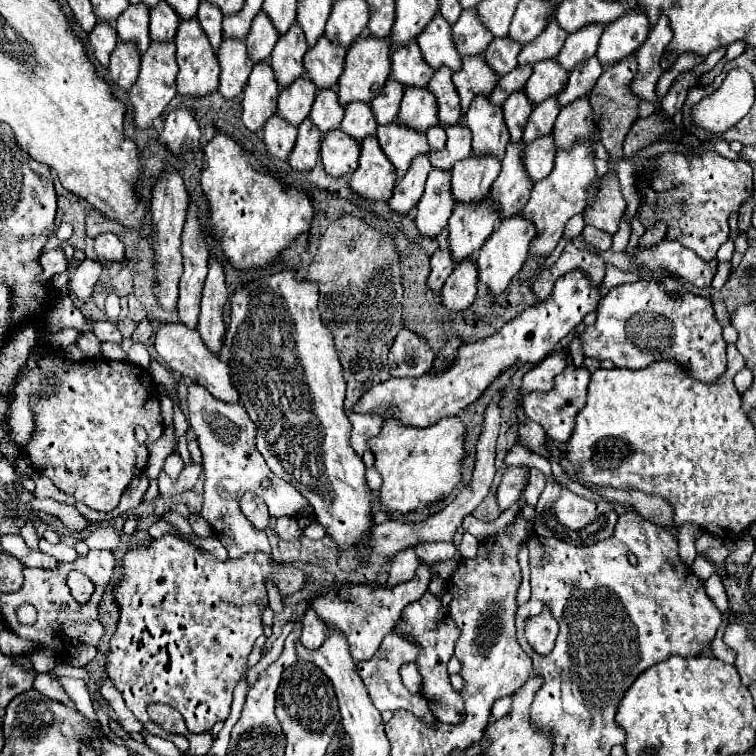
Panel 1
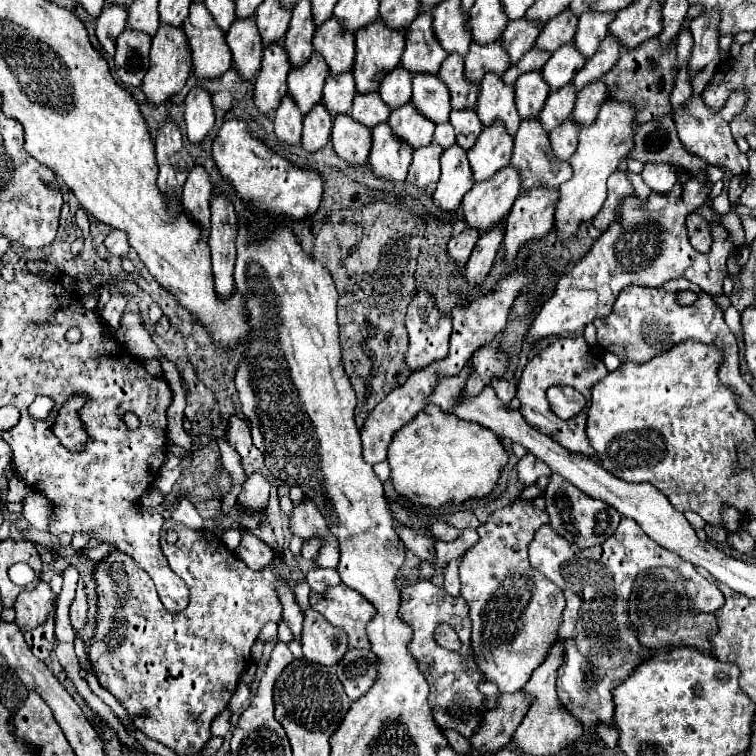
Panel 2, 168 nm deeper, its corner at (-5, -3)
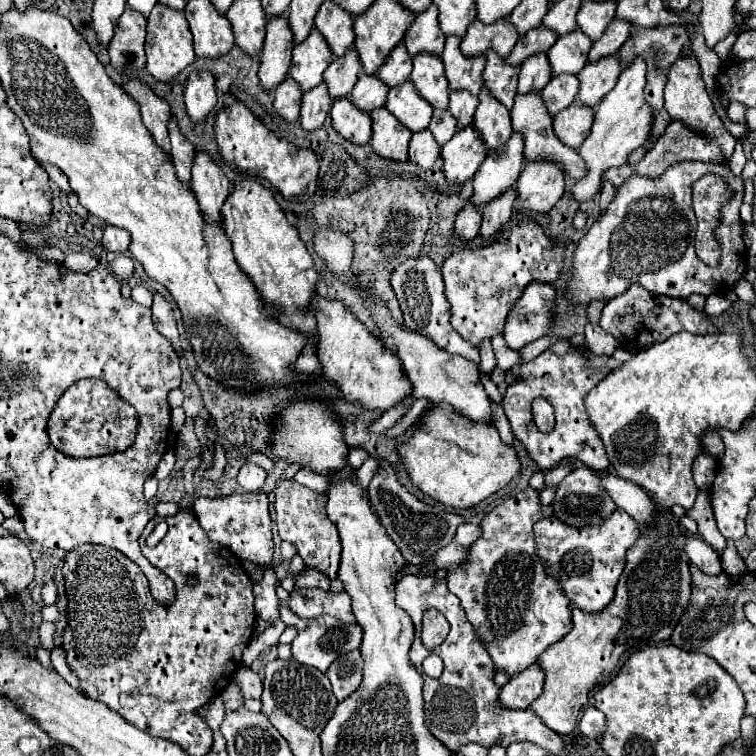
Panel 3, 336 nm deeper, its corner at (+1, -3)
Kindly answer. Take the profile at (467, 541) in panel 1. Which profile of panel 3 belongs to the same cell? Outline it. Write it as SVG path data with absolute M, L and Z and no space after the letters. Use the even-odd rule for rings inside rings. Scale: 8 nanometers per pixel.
M463 523L457 527L457 535L455 535L455 543L461 545L473 545L477 539L481 537L481 527L473 525L473 523Z

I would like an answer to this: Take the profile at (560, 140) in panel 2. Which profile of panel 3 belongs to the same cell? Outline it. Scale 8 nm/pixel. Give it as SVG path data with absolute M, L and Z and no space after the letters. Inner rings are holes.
M569 105L553 117L553 129L561 143L577 149L589 135L593 125L593 109L585 105Z

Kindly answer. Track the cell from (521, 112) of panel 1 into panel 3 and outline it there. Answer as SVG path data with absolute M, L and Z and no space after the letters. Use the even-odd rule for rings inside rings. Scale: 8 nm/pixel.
M545 53L533 55L533 59L525 59L519 73L519 85L517 93L529 93L529 91L541 91L549 79L553 77L551 63Z

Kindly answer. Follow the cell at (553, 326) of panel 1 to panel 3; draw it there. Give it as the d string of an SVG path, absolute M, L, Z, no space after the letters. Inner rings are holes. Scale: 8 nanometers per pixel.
M679 161L665 169L659 177L641 177L633 175L629 177L621 187L617 187L613 201L609 207L601 213L601 217L591 225L585 237L581 237L575 255L573 255L573 279L569 281L567 297L571 303L591 303L597 299L613 299L621 293L625 293L631 285L641 285L647 291L655 295L667 295L667 297L681 297L687 299L693 293L699 295L723 295L727 289L731 291L735 283L745 275L747 271L747 247L743 243L743 221L739 215L739 207L743 203L743 179L733 175L727 165L715 165L715 163L701 163L701 161ZM705 173L723 173L725 179L731 181L731 187L735 191L733 199L729 201L729 207L723 211L721 227L717 227L717 241L721 243L721 265L711 269L705 265L695 253L694 241L697 229L696 217L691 205L691 185Z

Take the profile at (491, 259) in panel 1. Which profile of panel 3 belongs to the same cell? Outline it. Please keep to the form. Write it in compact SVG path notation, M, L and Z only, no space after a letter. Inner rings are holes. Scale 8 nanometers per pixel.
M527 161L517 181L517 205L547 213L565 193L565 171L553 161Z

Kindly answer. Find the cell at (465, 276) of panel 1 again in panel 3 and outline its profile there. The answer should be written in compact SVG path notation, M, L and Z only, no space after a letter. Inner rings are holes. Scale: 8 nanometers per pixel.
M515 187L507 189L503 195L499 195L497 199L489 201L483 207L483 225L481 225L481 235L483 237L491 237L501 225L505 225L513 213L513 203L515 203L517 191Z

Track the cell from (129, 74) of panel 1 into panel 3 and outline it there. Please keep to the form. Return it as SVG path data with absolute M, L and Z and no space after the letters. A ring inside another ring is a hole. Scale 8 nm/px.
M127 7L115 27L115 35L109 43L109 55L113 67L123 75L135 75L145 67L145 25L147 19Z

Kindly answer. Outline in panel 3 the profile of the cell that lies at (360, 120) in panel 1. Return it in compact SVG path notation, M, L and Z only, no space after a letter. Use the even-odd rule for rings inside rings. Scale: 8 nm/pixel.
M365 71L359 73L359 81L355 83L349 99L353 101L353 105L357 109L363 109L367 113L371 113L377 107L385 105L389 87L385 87L385 83L375 77L375 75L367 75Z

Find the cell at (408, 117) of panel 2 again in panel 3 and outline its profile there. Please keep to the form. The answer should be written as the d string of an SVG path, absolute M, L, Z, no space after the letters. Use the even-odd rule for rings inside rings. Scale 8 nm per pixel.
M409 79L399 87L391 87L385 107L413 133L427 129L433 115L433 107L417 93Z

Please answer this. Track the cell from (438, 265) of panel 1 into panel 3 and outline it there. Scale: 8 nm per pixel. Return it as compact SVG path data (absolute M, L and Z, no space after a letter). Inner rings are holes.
M467 203L459 213L457 213L457 221L455 221L455 235L461 239L473 239L479 235L479 227L481 227L481 211L477 209L477 205Z

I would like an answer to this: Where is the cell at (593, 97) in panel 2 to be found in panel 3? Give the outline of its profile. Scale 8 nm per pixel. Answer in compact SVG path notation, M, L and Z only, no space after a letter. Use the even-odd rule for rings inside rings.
M609 55L593 63L587 63L583 71L577 73L581 81L577 101L589 107L595 107L603 99L603 95L607 95L607 91L613 89L621 71L623 67L619 61L619 55Z

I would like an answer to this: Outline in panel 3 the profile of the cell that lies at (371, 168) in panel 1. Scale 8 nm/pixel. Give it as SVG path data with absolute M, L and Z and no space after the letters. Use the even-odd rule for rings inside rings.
M385 107L371 111L371 119L373 119L371 145L373 145L375 153L385 159L405 161L407 149L409 149L409 139L413 133L405 125L401 125L395 119L395 115L391 115Z

